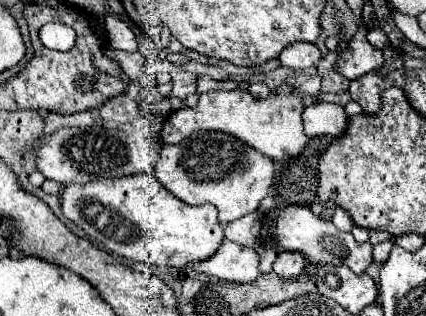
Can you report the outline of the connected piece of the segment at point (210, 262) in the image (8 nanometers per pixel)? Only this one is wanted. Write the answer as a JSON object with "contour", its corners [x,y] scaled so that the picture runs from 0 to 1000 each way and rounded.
{"contour":[[[526,759],[498,816],[451,835],[446,848],[535,892],[596,892],[610,867],[606,797],[596,785],[568,785],[540,759]]]}

